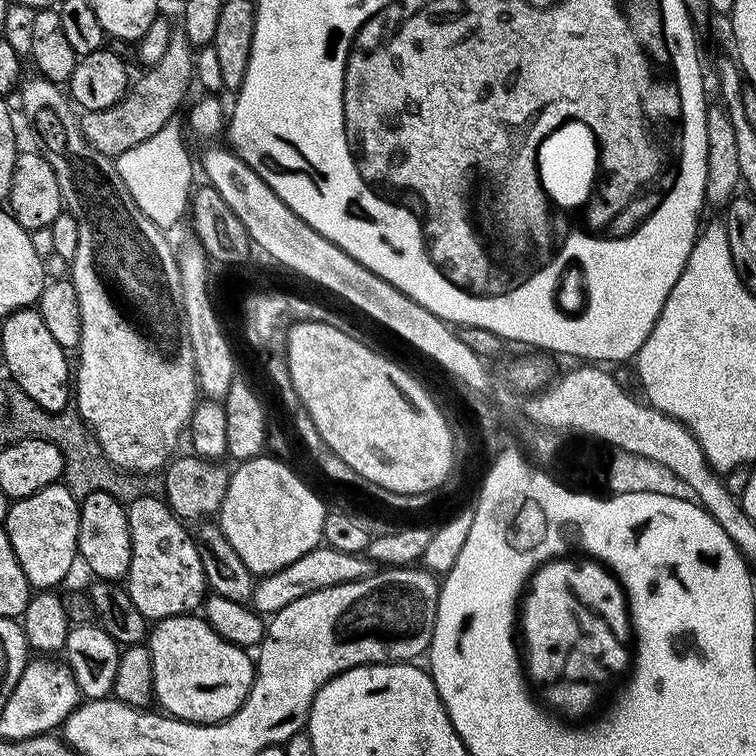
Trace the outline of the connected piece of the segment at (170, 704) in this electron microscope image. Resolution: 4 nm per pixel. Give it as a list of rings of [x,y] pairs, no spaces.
[[[185,614],[157,620],[151,625],[146,643],[152,655],[152,695],[155,703],[160,703],[159,707],[177,720],[189,720],[191,724],[217,724],[219,720],[230,718],[246,702],[256,681],[253,657],[248,657],[251,655],[245,649],[223,640],[203,615]]]

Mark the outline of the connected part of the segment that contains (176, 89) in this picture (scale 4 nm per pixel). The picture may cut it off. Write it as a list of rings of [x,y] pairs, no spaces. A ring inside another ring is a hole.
[[[183,30],[173,31],[166,54],[162,54],[162,59],[145,72],[148,73],[137,80],[135,77],[134,83],[117,104],[106,106],[106,110],[85,111],[84,116],[79,117],[80,129],[94,150],[113,158],[121,156],[130,150],[130,146],[138,146],[138,142],[154,138],[158,130],[173,123],[172,115],[179,110],[188,87],[194,84],[194,49]]]

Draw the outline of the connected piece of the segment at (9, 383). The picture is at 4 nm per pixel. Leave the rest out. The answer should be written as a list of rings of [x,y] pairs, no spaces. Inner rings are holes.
[[[11,378],[5,379],[4,402],[8,408],[15,435],[48,440],[62,450],[64,482],[78,500],[100,492],[108,493],[111,497],[118,498],[121,503],[127,504],[140,497],[155,495],[159,491],[159,483],[153,475],[125,472],[112,464],[106,458],[96,436],[89,430],[75,409],[67,408],[58,412],[45,411],[30,398],[30,394],[26,394],[26,390],[22,390],[22,386],[18,386]]]

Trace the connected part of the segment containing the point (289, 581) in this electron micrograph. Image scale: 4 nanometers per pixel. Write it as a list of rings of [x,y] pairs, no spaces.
[[[321,546],[302,554],[302,558],[290,562],[290,566],[269,572],[255,585],[251,603],[257,612],[271,614],[282,610],[282,606],[290,606],[290,602],[298,602],[298,598],[306,598],[306,594],[314,594],[314,590],[326,590],[330,586],[354,582],[369,575],[369,572],[369,561],[363,555]]]

